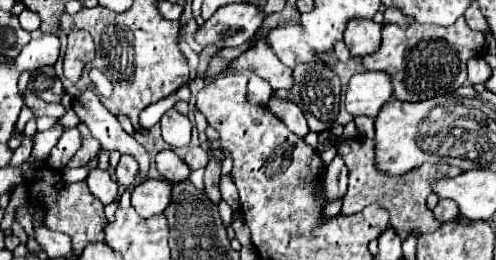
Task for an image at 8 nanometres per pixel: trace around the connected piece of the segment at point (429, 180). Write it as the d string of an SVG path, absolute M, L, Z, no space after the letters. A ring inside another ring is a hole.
M358 135L352 143L342 144L337 153L344 155L344 161L346 161L348 171L350 171L350 183L348 183L348 193L346 193L346 199L342 205L342 213L352 215L352 213L362 211L366 205L376 203L390 213L390 219L392 219L390 225L396 229L396 233L402 239L414 229L418 229L420 233L430 233L442 225L440 221L436 221L434 213L426 207L426 197L432 193L434 181L450 177L448 165L424 163L424 165L420 165L420 167L416 167L400 177L388 177L374 167L374 141L366 139L364 135Z

